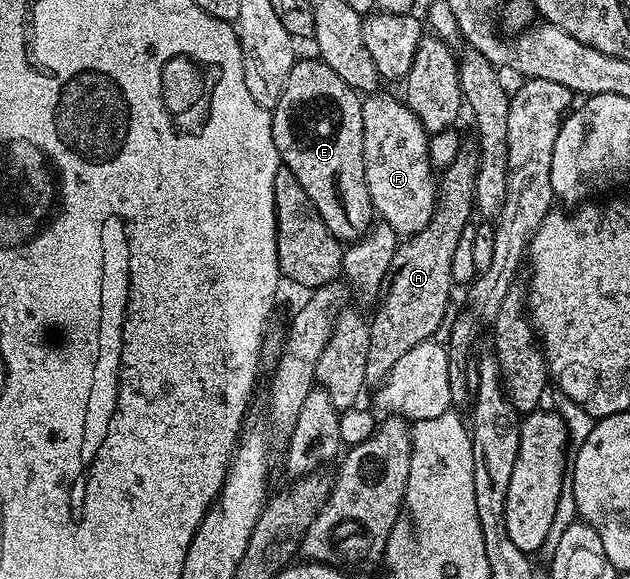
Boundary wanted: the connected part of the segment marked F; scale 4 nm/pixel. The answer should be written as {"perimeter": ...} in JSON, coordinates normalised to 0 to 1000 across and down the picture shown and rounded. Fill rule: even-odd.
{"perimeter":[[[610,155],[584,164],[576,176],[576,264],[579,266],[579,314],[586,321],[586,342],[594,371],[616,387],[640,411],[651,411],[681,383],[690,368],[694,344],[694,297],[687,288],[681,230],[656,190],[638,171],[619,166]]]}

